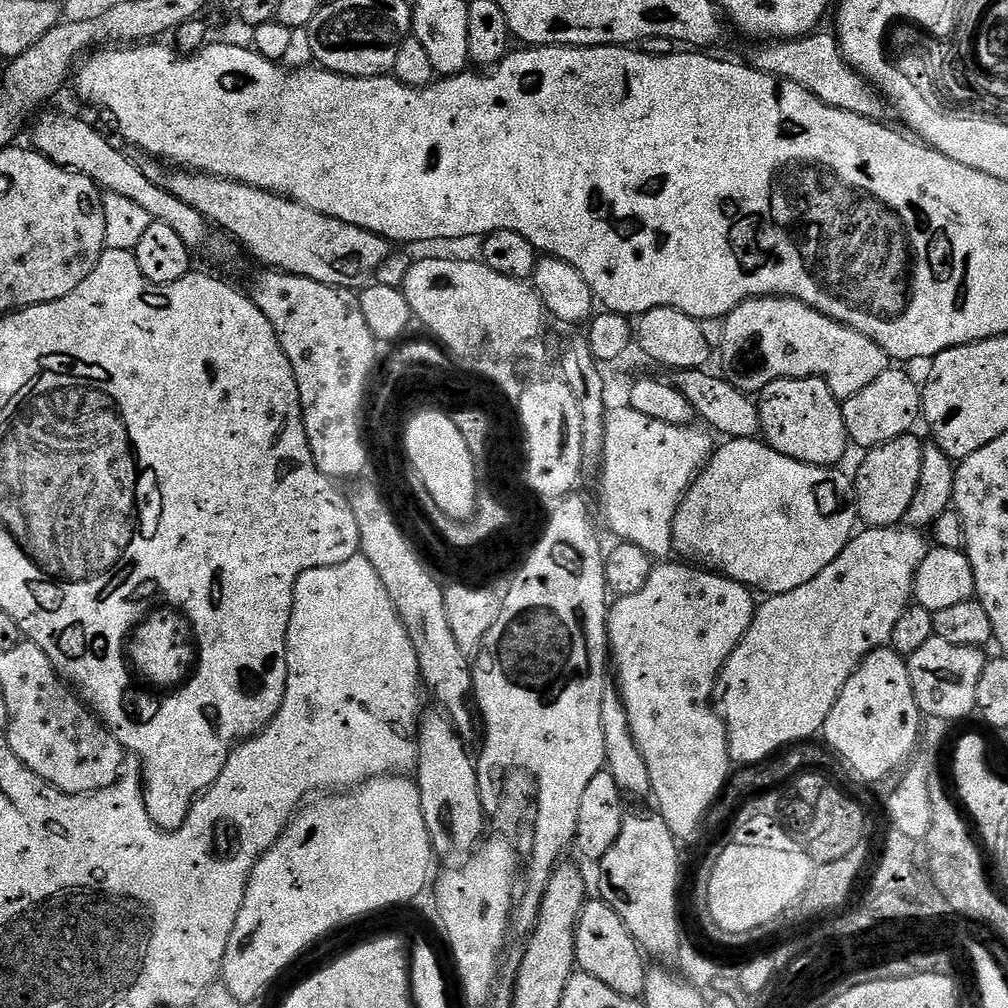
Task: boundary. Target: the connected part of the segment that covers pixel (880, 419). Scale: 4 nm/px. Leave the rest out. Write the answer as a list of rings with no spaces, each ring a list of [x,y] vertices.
[[[889,366],[885,372],[878,374],[878,378],[874,378],[874,382],[870,382],[870,386],[865,386],[863,390],[858,390],[858,394],[854,394],[849,400],[843,401],[843,410],[845,418],[845,426],[848,431],[848,439],[853,445],[862,448],[861,450],[869,450],[880,447],[884,443],[890,442],[892,439],[898,438],[900,435],[911,433],[916,427],[922,416],[920,406],[920,397],[922,388],[919,383],[915,384],[906,373],[903,367]]]

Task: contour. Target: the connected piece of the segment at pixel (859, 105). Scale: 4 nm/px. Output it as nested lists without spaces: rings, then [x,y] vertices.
[[[824,31],[800,36],[797,40],[766,40],[757,43],[756,49],[746,57],[747,63],[778,80],[789,80],[802,86],[802,90],[810,90],[810,94],[826,102],[826,106],[858,114],[867,120],[883,121],[884,115],[890,112],[888,101],[848,65],[835,35],[831,31]]]

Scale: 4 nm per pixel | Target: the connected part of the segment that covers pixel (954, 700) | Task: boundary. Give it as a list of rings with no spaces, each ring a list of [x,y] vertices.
[[[932,635],[926,646],[907,657],[910,682],[914,686],[914,698],[921,713],[933,720],[945,722],[964,720],[968,715],[973,715],[976,712],[978,678],[982,678],[986,663],[984,654],[981,649],[954,646],[954,642],[942,642],[942,638]]]

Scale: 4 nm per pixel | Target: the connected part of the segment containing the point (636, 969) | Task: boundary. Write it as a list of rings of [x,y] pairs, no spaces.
[[[589,899],[581,908],[580,920],[576,923],[576,963],[579,971],[598,978],[598,982],[606,982],[606,986],[610,986],[610,990],[618,990],[618,994],[640,998],[643,997],[649,974],[649,969],[644,968],[644,960],[646,961],[645,953],[630,934],[630,930],[626,930],[626,922],[622,922],[622,918],[618,918],[615,910],[604,900]]]

